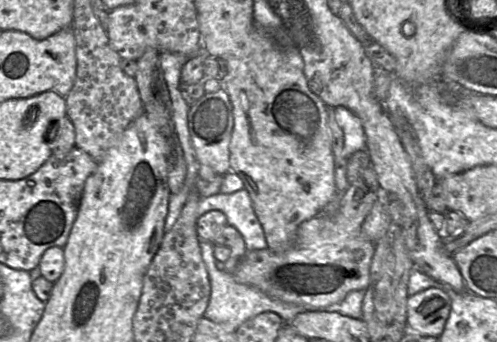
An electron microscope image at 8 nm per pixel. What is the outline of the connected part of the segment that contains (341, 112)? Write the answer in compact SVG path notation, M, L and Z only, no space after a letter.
M339 106L334 108L338 125L344 135L343 156L348 158L366 146L365 132L361 120L349 109Z

